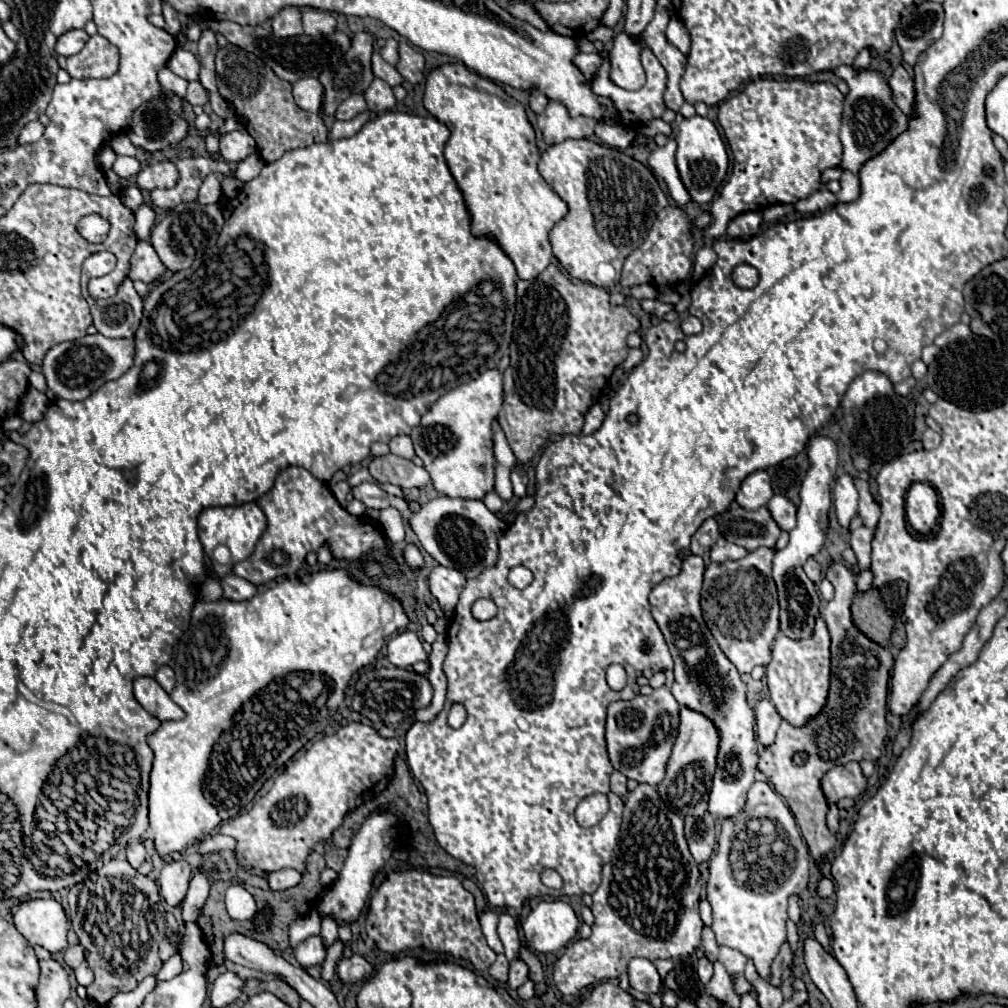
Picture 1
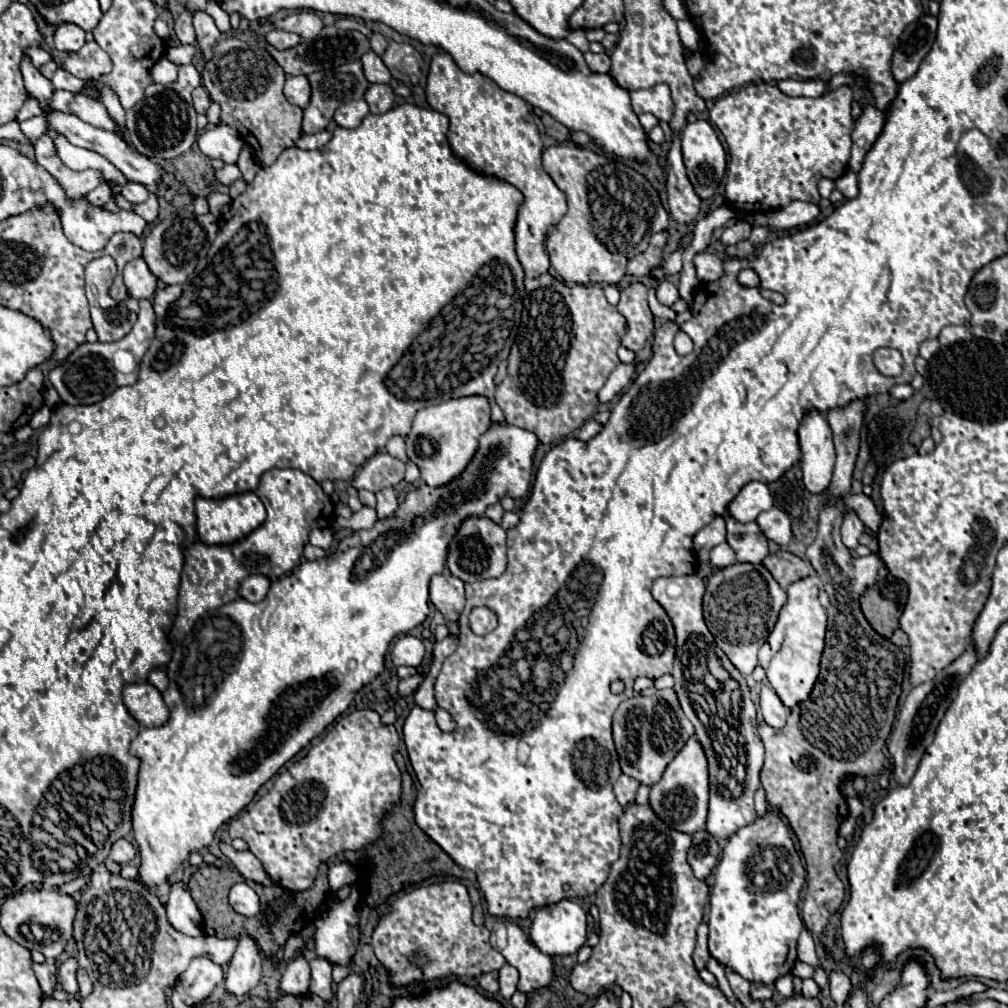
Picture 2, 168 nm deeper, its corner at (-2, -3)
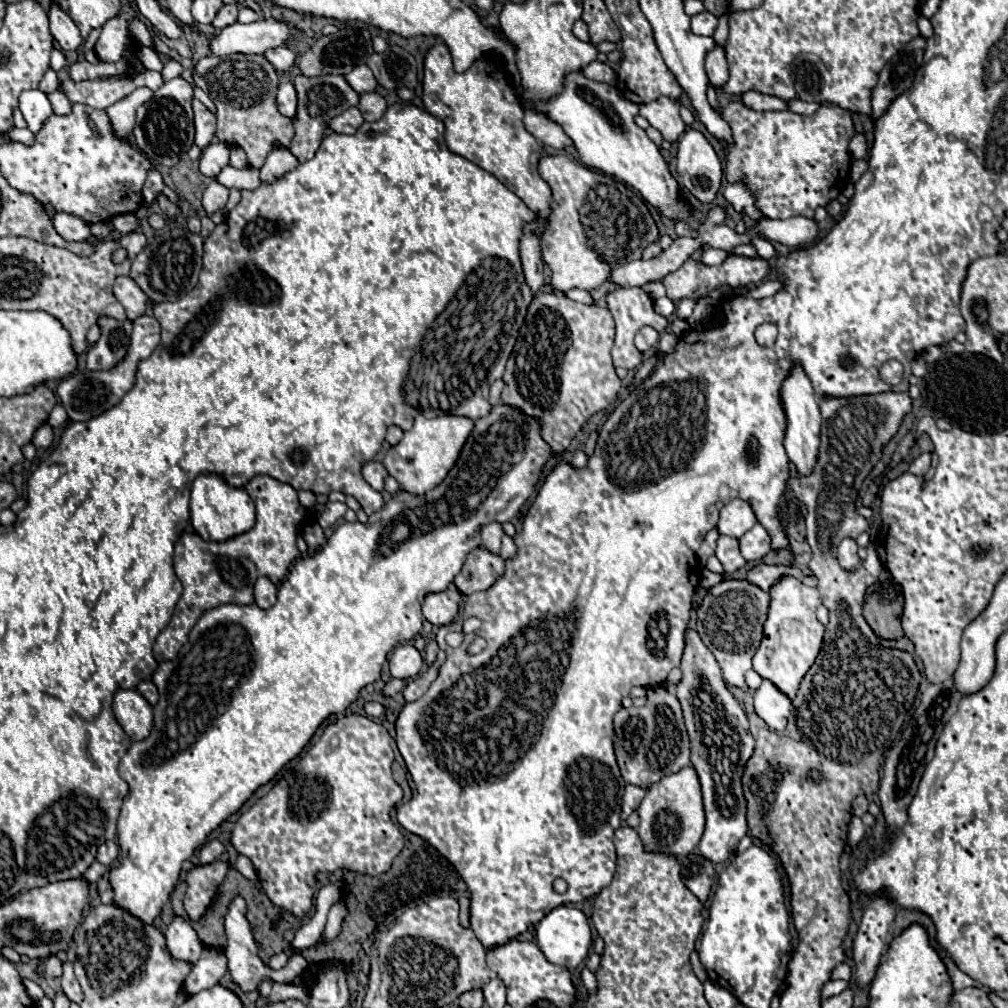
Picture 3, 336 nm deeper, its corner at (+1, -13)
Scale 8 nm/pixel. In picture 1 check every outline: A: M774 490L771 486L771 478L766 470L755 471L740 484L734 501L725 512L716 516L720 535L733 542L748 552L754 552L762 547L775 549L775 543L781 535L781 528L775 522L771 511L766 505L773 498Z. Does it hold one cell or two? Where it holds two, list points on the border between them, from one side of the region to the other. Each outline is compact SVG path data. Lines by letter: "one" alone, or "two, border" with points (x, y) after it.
A: two, border (734, 501), (748, 509), (754, 509), (762, 505), (765, 506)

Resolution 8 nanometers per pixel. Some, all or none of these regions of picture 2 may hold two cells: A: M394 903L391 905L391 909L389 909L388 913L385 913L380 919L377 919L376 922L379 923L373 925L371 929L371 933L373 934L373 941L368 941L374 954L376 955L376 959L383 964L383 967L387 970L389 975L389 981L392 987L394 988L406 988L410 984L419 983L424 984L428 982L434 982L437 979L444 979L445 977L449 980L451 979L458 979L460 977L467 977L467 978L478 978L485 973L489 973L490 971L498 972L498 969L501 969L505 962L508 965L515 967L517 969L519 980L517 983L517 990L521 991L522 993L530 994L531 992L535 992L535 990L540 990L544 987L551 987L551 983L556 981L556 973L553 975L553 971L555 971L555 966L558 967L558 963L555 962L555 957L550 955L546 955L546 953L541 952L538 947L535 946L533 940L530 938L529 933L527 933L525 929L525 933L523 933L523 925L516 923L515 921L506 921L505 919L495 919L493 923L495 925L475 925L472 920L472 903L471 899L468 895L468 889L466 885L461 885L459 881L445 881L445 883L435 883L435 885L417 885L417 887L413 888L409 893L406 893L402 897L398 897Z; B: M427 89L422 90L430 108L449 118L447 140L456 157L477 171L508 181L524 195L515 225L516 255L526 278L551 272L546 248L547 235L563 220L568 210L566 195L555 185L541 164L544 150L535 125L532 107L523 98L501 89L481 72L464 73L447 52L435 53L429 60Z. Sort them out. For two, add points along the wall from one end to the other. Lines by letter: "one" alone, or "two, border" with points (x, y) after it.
A: two, border (490, 927), (489, 942), (505, 961)
B: one

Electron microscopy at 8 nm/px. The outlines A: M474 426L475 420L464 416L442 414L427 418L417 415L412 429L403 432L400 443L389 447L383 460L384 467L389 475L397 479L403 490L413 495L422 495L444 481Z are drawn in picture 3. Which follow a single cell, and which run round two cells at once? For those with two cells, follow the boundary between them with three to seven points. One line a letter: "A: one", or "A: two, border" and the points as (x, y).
A: one

